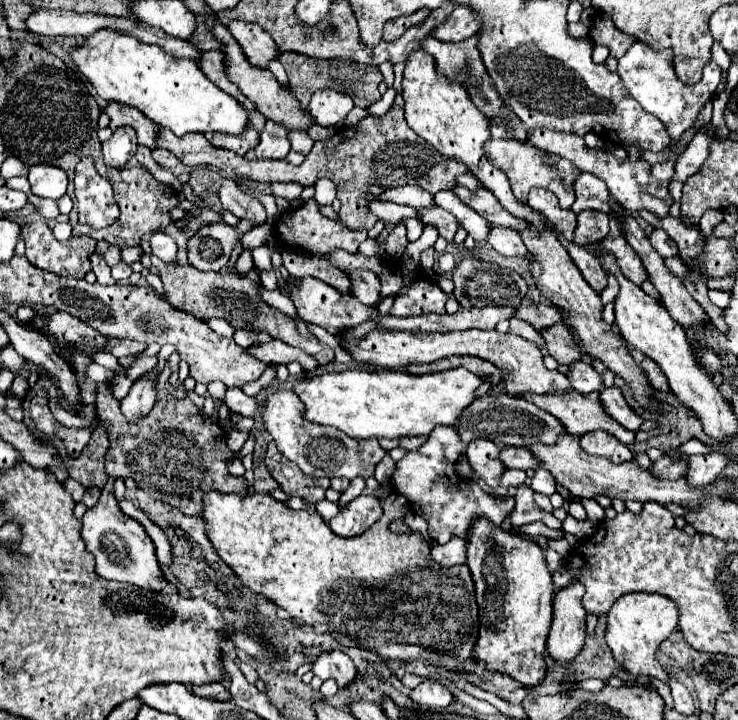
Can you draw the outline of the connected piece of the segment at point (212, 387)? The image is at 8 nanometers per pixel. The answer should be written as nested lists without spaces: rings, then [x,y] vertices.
[[[213,381],[207,385],[207,391],[209,395],[213,397],[213,401],[219,401],[219,403],[225,403],[225,391],[227,391],[227,385],[221,383],[221,381]]]

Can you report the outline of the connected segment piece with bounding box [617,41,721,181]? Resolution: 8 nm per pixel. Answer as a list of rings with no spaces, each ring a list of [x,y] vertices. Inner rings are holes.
[[[635,41],[629,47],[629,51],[619,59],[617,73],[619,73],[621,83],[627,89],[627,93],[633,99],[637,99],[645,111],[649,111],[651,115],[661,119],[663,125],[665,125],[665,129],[669,133],[669,139],[671,139],[671,143],[667,145],[667,151],[671,155],[665,161],[651,165],[651,175],[659,181],[671,181],[673,175],[675,175],[675,163],[685,151],[685,149],[681,149],[679,153],[675,153],[675,143],[681,141],[681,135],[695,125],[695,119],[701,113],[701,109],[705,107],[705,103],[713,99],[715,89],[721,81],[721,69],[713,61],[713,63],[704,67],[701,81],[697,85],[685,85],[675,75],[673,65],[671,65],[671,55],[667,51],[649,51],[649,47],[645,47],[645,43]]]

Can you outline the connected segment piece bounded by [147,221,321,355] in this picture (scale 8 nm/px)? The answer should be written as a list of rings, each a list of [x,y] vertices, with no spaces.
[[[173,221],[171,225],[167,225],[163,229],[163,233],[167,233],[169,237],[173,237],[173,241],[177,243],[179,251],[177,251],[177,259],[175,263],[165,263],[161,261],[157,255],[153,255],[151,249],[147,249],[147,255],[151,257],[151,267],[157,269],[157,275],[159,279],[163,281],[163,287],[165,287],[165,301],[169,305],[173,305],[175,309],[181,309],[181,311],[187,311],[191,315],[195,315],[197,319],[211,319],[211,317],[221,317],[225,321],[229,321],[235,329],[255,329],[255,331],[265,331],[269,333],[273,339],[281,339],[285,341],[287,345],[291,347],[299,347],[303,349],[305,353],[309,355],[315,355],[321,351],[321,345],[317,339],[301,339],[299,333],[297,333],[297,327],[293,325],[293,319],[277,309],[273,309],[271,305],[267,305],[261,295],[259,295],[259,289],[263,287],[261,285],[261,279],[259,279],[259,273],[255,269],[247,271],[245,275],[239,275],[235,271],[235,263],[241,255],[241,245],[235,247],[233,251],[233,259],[231,263],[217,271],[217,273],[207,273],[207,271],[197,271],[195,267],[191,267],[187,263],[187,239],[191,235],[185,233],[185,229],[181,229],[177,225],[177,221]]]

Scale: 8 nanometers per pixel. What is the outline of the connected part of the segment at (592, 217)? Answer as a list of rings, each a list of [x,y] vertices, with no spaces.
[[[581,211],[577,215],[577,229],[573,233],[573,243],[591,249],[609,231],[609,215],[597,211]]]

